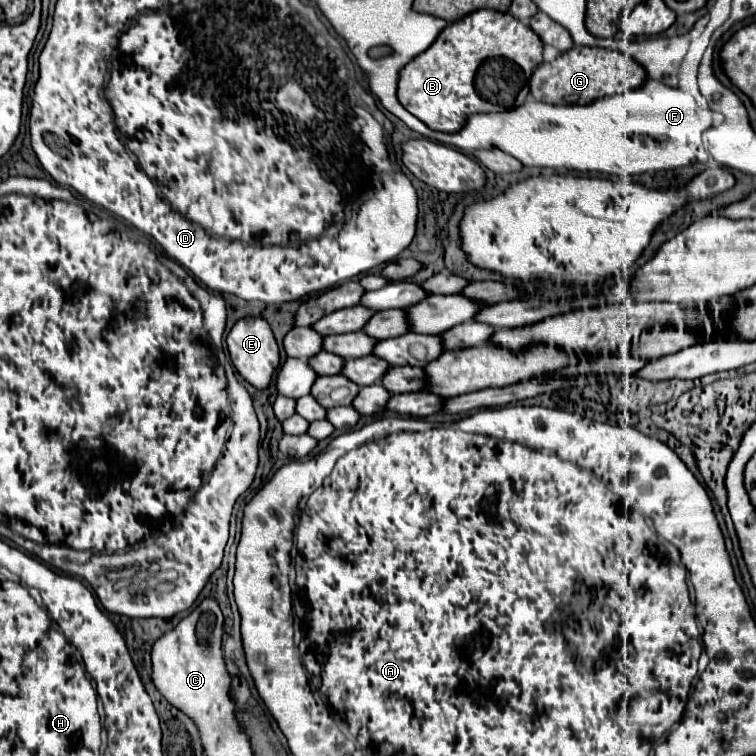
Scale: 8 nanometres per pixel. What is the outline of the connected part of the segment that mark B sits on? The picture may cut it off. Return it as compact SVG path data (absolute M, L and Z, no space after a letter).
M478 10L446 26L436 42L404 66L398 80L400 104L428 128L456 132L476 112L502 112L530 94L530 76L542 64L542 40L508 12Z

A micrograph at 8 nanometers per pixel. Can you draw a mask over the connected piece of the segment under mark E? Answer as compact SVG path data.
M242 318L234 324L234 328L228 334L228 352L232 358L232 364L236 366L238 374L252 384L258 390L266 390L272 384L274 372L280 366L280 350L274 340L274 334L264 318Z

